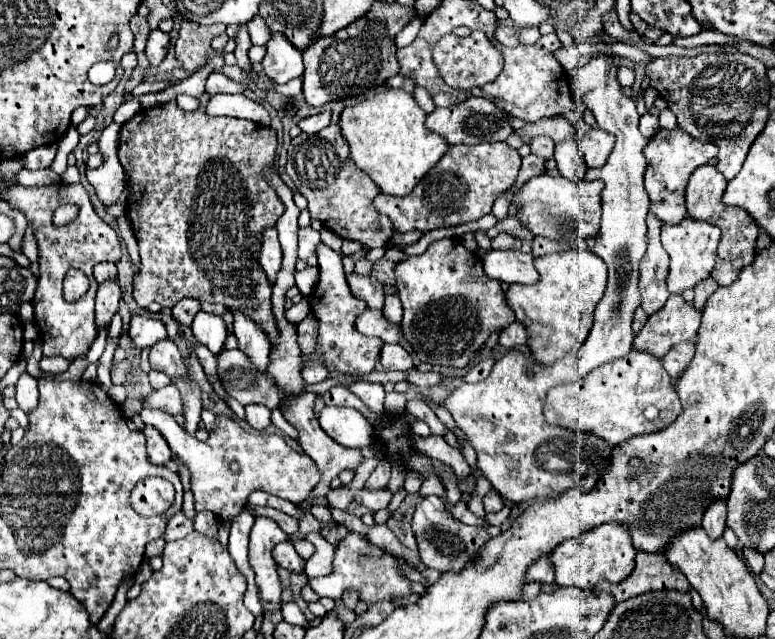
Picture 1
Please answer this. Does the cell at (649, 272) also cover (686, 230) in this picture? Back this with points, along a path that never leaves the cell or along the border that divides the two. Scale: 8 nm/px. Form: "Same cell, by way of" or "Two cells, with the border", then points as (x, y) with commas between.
Two cells, with the border (663, 223), (661, 225), (661, 243), (664, 247), (664, 250), (666, 250), (669, 256), (668, 277), (666, 282), (668, 292), (670, 292), (671, 295)

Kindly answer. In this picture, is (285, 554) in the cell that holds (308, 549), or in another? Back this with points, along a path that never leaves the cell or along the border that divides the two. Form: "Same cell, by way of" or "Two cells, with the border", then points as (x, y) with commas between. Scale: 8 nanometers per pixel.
Two cells, with the border (290, 540), (291, 543), (294, 545), (296, 552), (298, 552), (298, 554), (306, 561)

